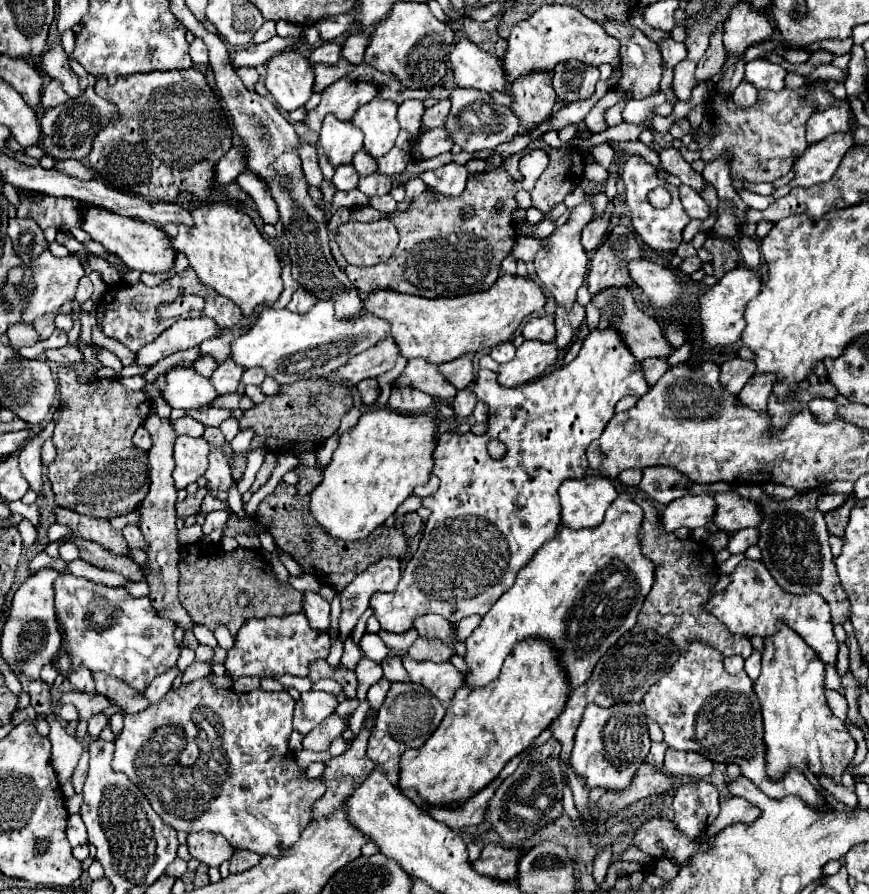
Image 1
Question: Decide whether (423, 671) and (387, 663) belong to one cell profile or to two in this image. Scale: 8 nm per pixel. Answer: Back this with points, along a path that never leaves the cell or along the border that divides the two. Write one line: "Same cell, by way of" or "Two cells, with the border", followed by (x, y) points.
Two cells, with the border (399, 655), (399, 657), (401, 657), (402, 659), (405, 671), (408, 673), (409, 682)

